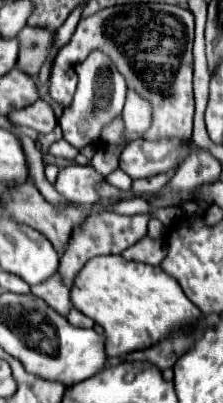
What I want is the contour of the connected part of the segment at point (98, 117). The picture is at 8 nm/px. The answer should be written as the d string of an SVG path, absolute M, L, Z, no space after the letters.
M93 51L83 63L79 63L79 67L75 67L75 71L79 75L77 93L73 97L71 107L63 111L59 125L63 129L63 139L69 141L73 147L81 149L83 145L95 145L101 127L123 111L127 85L125 79L119 75L119 71L113 67L111 59L101 51Z

